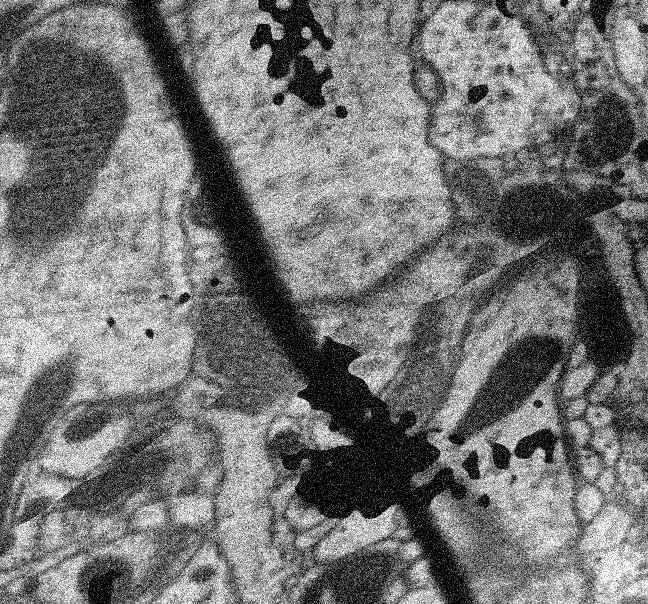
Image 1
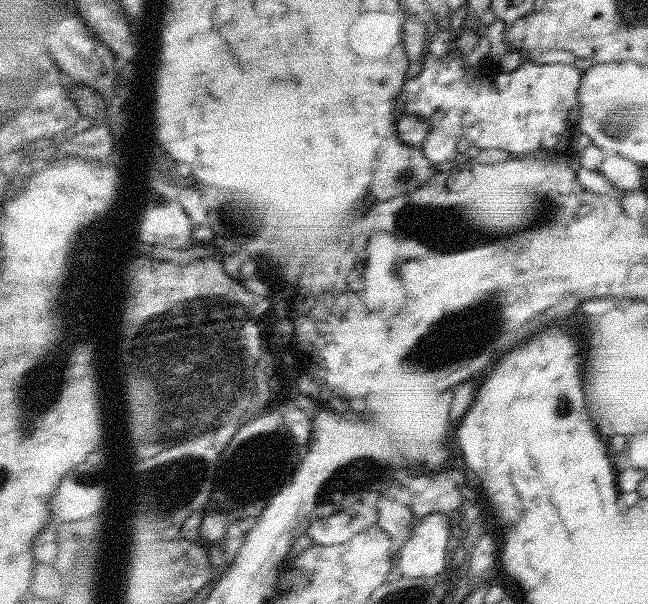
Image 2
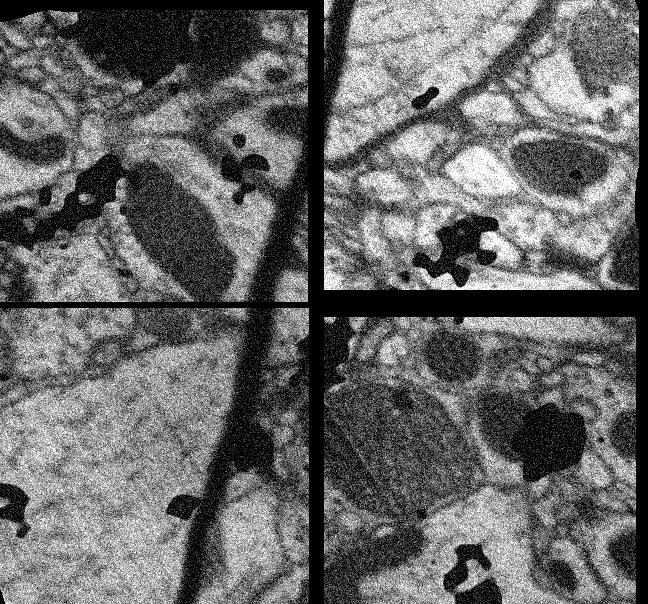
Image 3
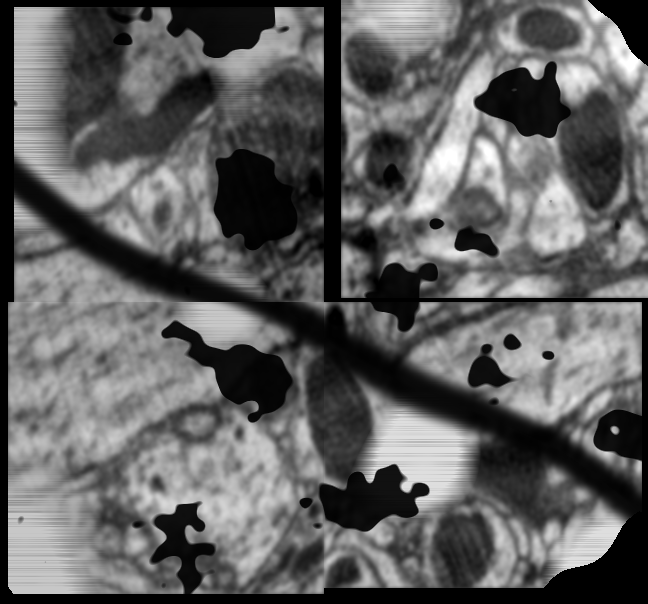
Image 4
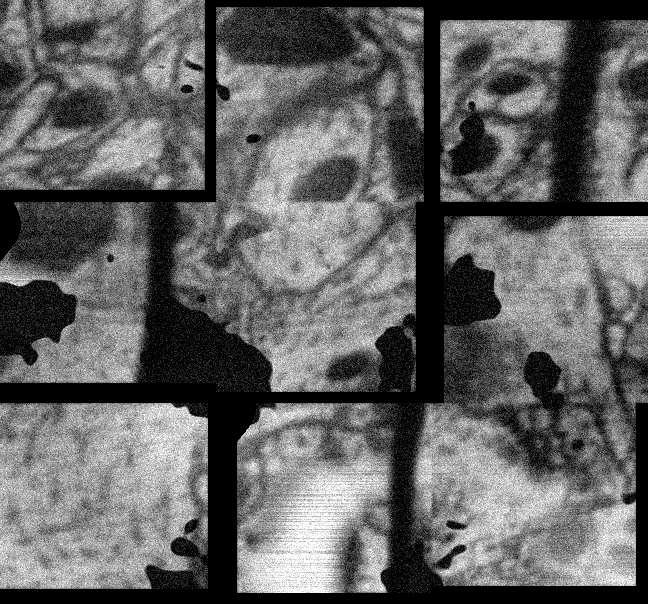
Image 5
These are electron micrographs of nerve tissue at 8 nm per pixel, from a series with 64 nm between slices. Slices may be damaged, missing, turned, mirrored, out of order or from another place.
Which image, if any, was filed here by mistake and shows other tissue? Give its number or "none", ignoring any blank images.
none

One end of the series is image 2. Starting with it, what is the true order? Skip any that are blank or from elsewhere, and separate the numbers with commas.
2, 3, 4, 5, 1

